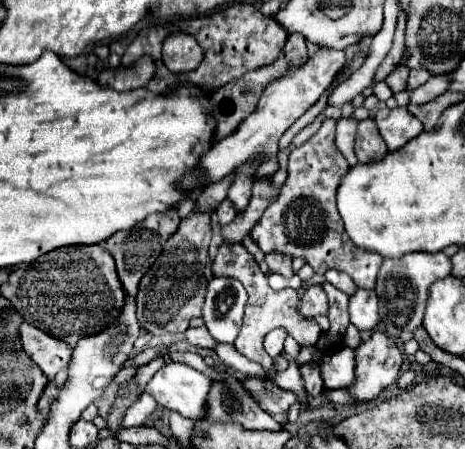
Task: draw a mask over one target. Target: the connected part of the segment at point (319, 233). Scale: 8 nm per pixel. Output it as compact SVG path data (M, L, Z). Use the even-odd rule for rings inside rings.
M327 118L315 136L291 150L287 182L281 188L279 200L271 202L263 218L251 230L251 240L265 254L279 250L281 254L289 254L293 258L305 258L315 274L325 274L331 268L347 272L359 288L373 290L383 258L377 252L361 252L355 248L337 212L335 194L341 176L349 170L349 164L335 146L335 124L337 120Z

